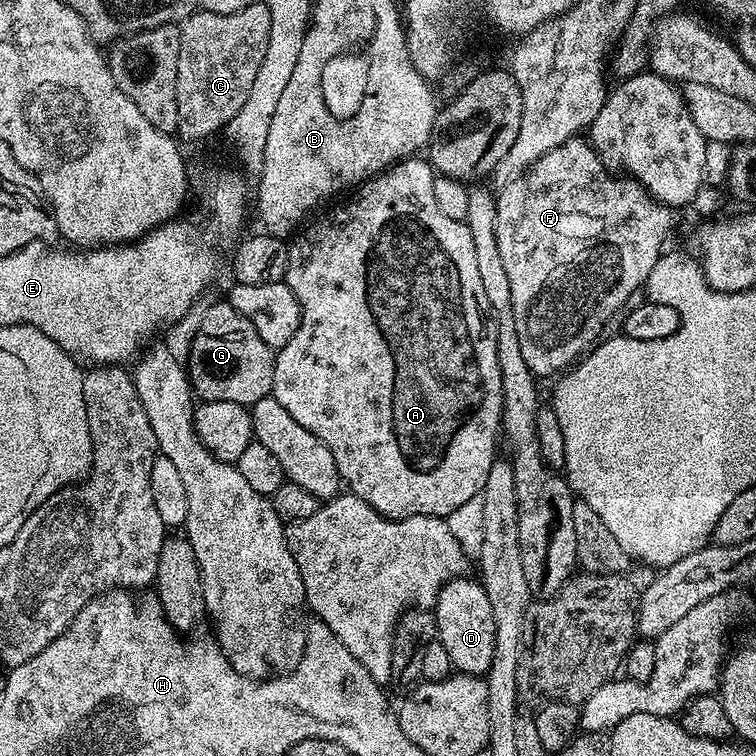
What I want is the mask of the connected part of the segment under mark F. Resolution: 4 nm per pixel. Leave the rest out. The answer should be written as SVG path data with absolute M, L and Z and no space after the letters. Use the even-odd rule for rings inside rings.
M573 138L562 142L560 146L546 154L542 154L542 158L538 158L529 168L518 173L513 180L503 184L496 196L498 254L502 256L502 267L506 270L506 278L510 280L514 322L518 326L518 346L522 346L522 358L526 358L526 366L537 377L543 378L543 376L550 375L551 372L559 373L561 370L567 369L581 353L591 349L597 343L598 337L601 335L599 332L607 326L608 319L616 311L619 313L629 303L627 300L640 287L643 289L647 285L650 270L654 270L654 262L660 260L665 251L664 243L667 242L668 235L672 232L673 209L669 205L662 204L659 200L653 200L639 180L631 178L615 180L614 177L608 175L612 174L599 154L592 148L591 143L584 138Z

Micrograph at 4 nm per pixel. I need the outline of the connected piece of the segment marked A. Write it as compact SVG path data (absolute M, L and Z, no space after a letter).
M424 158L401 160L376 173L371 180L359 185L355 189L356 196L350 197L341 208L332 208L329 212L321 211L317 220L309 219L291 237L283 279L298 300L300 321L298 328L294 330L294 338L290 338L290 342L286 342L286 346L276 352L271 395L291 414L294 422L306 426L306 430L310 430L310 434L314 434L314 438L318 438L326 446L326 450L334 454L338 474L347 491L365 500L375 512L382 513L389 520L405 520L411 516L447 518L458 506L465 505L470 498L481 494L486 486L487 474L498 459L496 435L499 437L502 432L504 407L496 330L492 323L486 290L482 290L482 278L478 274L474 238L470 238L470 230L465 221L454 221L442 214L434 198L434 180L434 169Z

